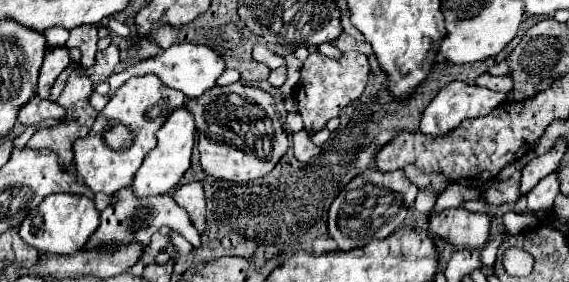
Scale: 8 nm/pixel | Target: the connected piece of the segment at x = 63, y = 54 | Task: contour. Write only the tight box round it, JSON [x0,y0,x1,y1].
[37,47,71,99]

